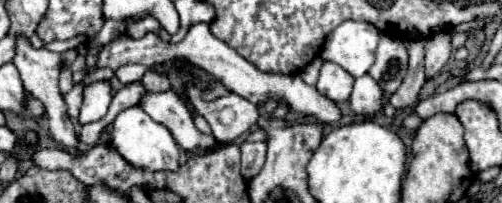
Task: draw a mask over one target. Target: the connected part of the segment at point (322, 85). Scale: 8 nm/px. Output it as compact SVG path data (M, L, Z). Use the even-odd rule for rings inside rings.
M325 62L315 88L321 96L339 104L345 102L353 90L353 76L341 70L341 66L337 66L335 62Z

